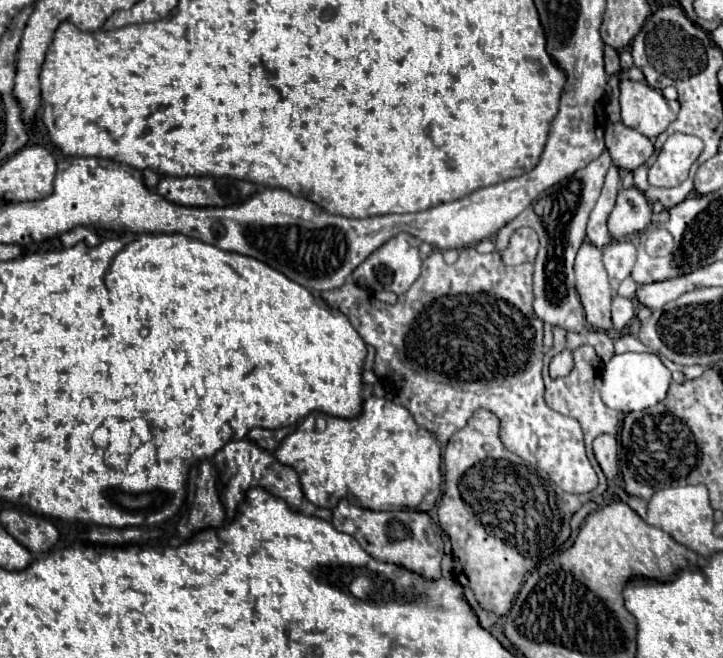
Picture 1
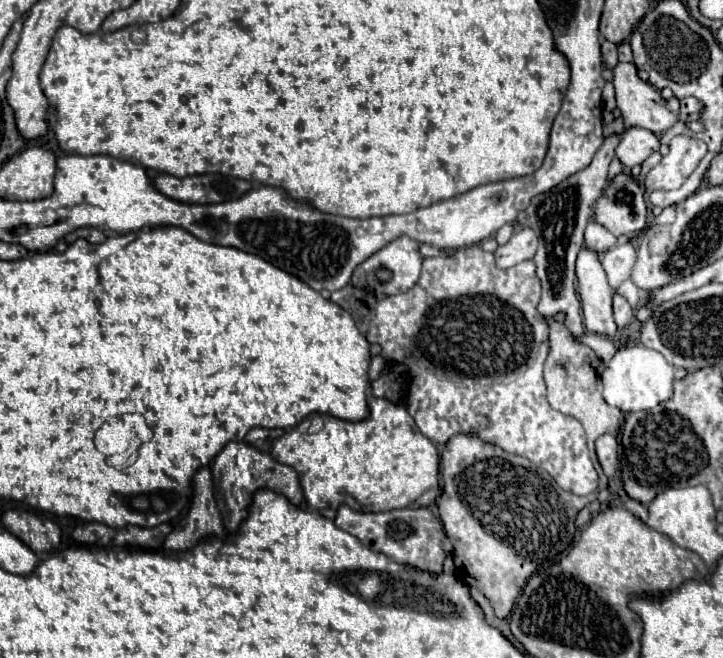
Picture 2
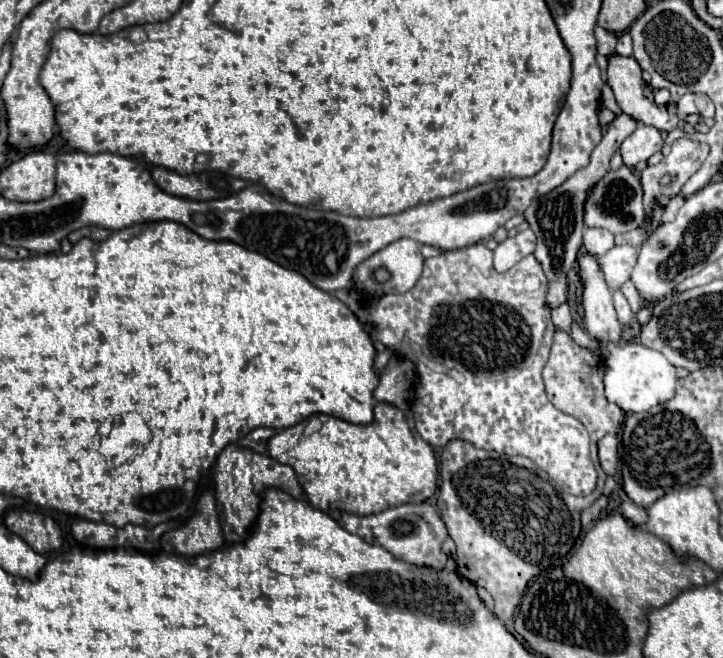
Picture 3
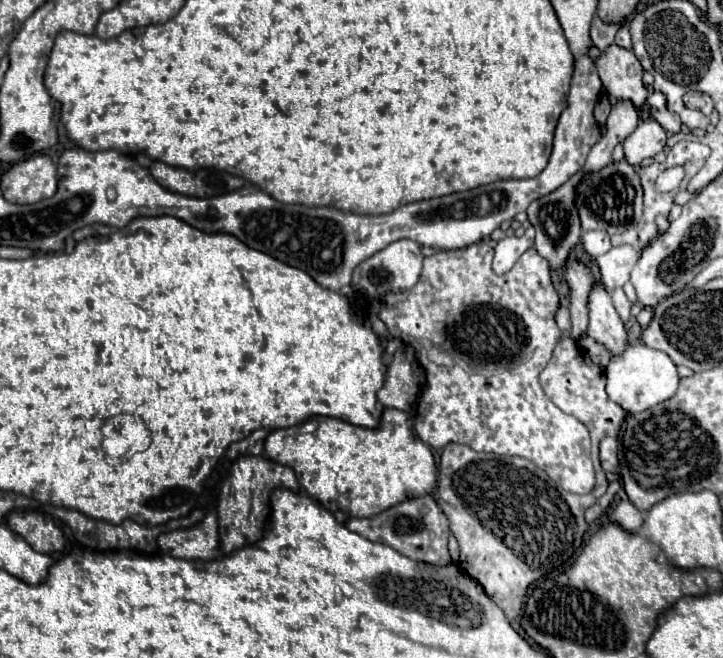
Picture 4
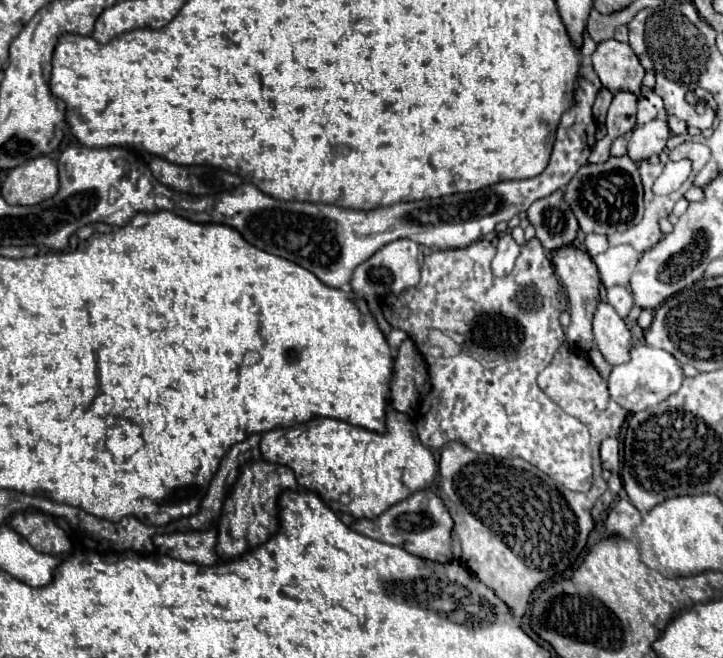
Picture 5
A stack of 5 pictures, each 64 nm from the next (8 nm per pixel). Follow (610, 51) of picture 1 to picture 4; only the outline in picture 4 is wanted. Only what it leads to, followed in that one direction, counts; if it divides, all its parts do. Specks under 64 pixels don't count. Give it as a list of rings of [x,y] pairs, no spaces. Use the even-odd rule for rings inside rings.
[[[598,16],[592,20],[590,36],[592,36],[594,46],[596,46],[600,52],[604,52],[604,48],[608,48],[608,46],[614,44],[614,36],[616,36],[616,32],[618,32],[618,26],[620,26],[620,24],[602,24]]]

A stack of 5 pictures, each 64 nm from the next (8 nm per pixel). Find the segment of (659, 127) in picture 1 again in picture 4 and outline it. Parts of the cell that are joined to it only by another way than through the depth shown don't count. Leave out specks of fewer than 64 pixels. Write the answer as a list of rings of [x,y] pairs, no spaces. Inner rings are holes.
[[[610,46],[596,60],[600,80],[608,94],[616,100],[630,100],[636,110],[642,110],[648,98],[648,88],[642,82],[642,66],[634,52],[620,46]],[[652,110],[650,112],[650,118],[656,120],[668,134],[674,134],[674,132],[680,132],[680,116],[678,114],[672,114],[672,112],[662,112],[662,110]]]

